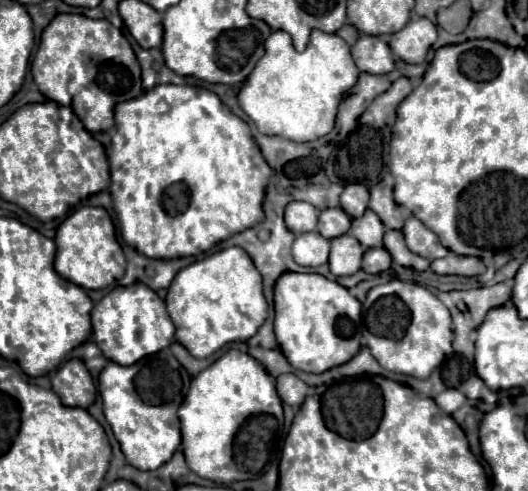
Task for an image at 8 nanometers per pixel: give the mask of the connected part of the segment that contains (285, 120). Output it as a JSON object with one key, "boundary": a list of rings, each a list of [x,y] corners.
{"boundary":[[[313,29],[307,49],[299,53],[295,51],[291,37],[285,31],[273,31],[265,41],[265,51],[267,53],[259,59],[259,63],[253,67],[251,75],[245,79],[243,87],[237,93],[239,107],[255,121],[257,129],[263,135],[281,135],[289,141],[305,143],[305,141],[315,141],[331,133],[335,125],[337,107],[343,101],[343,97],[349,93],[349,89],[357,83],[357,77],[359,77],[359,69],[353,63],[349,45],[335,33]]]}

